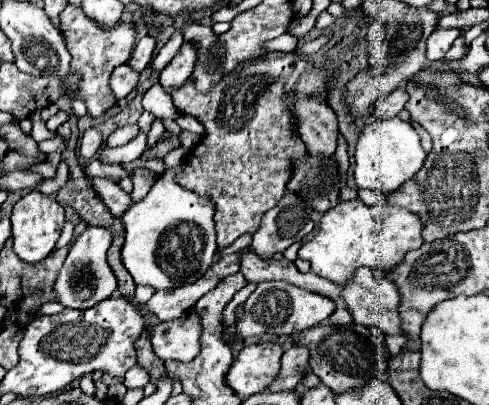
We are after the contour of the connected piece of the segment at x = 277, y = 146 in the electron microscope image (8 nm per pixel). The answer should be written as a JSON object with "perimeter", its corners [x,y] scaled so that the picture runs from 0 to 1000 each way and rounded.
{"perimeter":[[[554,128],[550,138],[497,153],[493,168],[481,168],[481,178],[464,183],[427,232],[399,227],[395,198],[382,198],[370,222],[354,227],[354,257],[362,262],[362,272],[370,281],[399,286],[419,311],[419,336],[382,385],[378,425],[362,449],[440,499],[440,563],[444,563],[448,617],[468,607],[485,583],[501,573],[526,573],[534,533],[542,533],[546,519],[562,514],[583,479],[595,395],[628,380],[628,365],[603,321],[599,286],[591,281],[587,262],[575,247],[579,227],[591,222],[624,237],[648,227],[669,232],[669,183],[661,178],[656,163],[644,163],[599,128],[595,133]]]}

